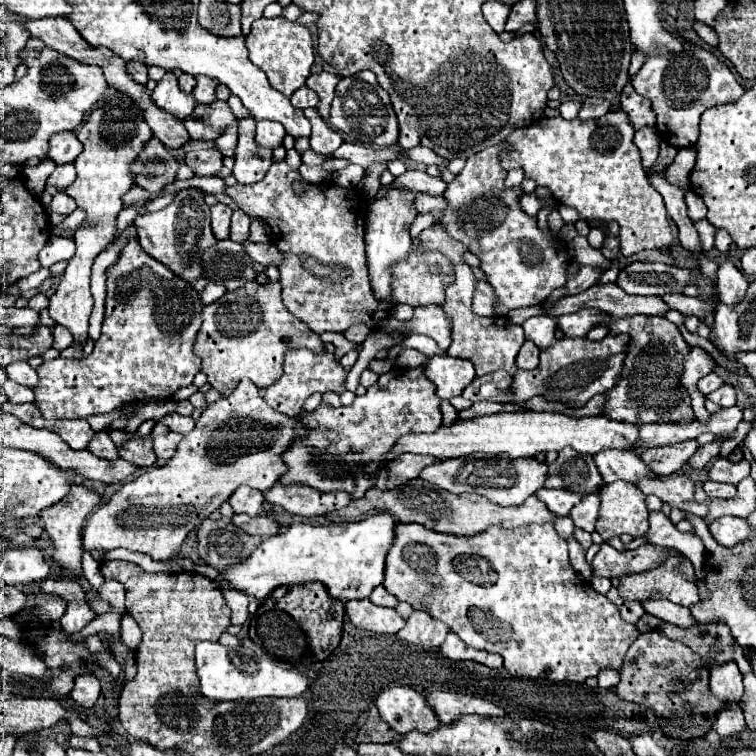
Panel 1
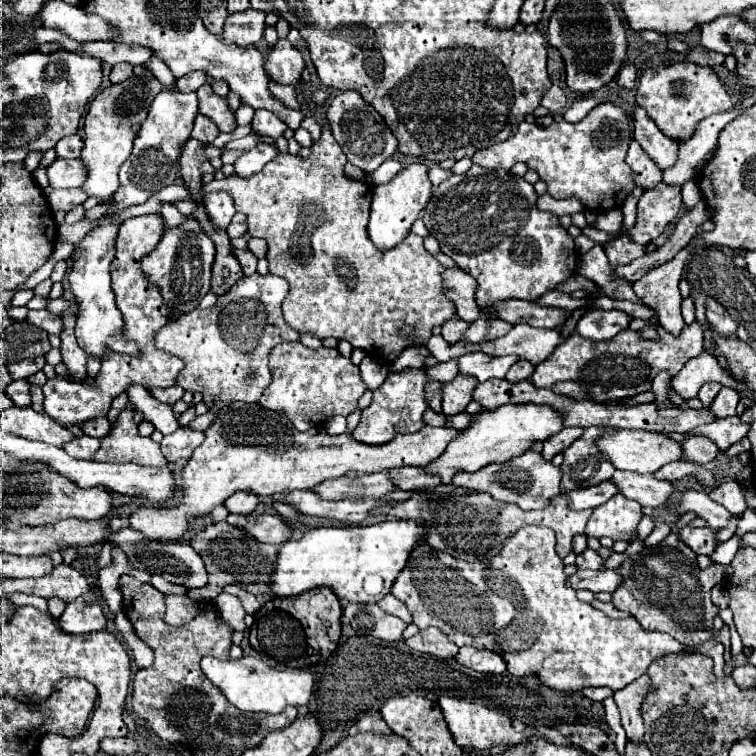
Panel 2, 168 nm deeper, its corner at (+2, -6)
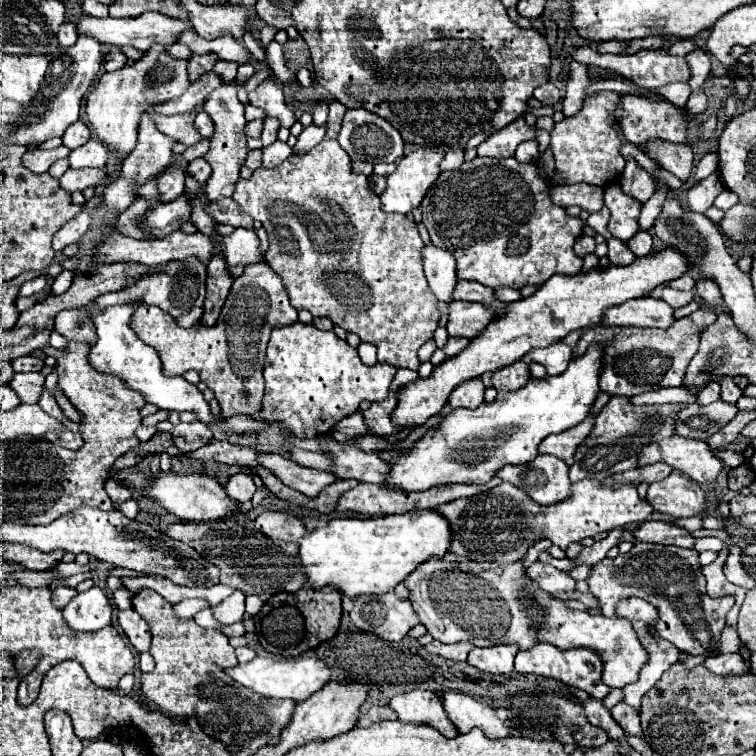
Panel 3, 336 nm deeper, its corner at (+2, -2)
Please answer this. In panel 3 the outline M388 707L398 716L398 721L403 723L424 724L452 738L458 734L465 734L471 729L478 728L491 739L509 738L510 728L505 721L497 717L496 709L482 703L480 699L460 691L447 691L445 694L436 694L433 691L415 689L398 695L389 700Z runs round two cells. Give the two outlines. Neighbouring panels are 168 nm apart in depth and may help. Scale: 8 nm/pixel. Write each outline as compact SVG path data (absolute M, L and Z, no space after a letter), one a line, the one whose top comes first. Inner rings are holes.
M415 689L398 695L389 700L388 707L403 723L424 724L452 738L457 737L457 728L449 720L440 694L424 689Z
M447 691L441 695L443 706L457 728L458 734L465 734L478 728L491 739L509 738L510 728L497 717L496 709L482 703L480 699L460 691Z

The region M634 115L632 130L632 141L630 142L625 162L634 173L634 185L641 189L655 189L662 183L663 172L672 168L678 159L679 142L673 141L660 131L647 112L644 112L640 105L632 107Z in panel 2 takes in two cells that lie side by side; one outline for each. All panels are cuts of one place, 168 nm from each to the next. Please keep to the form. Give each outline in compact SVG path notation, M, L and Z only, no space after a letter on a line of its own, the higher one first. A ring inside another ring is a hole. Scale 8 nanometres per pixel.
M635 104L632 113L632 140L641 145L658 169L665 171L672 168L678 159L679 142L664 135L640 105Z
M637 141L630 142L625 162L634 173L634 185L641 189L655 189L662 183L663 172L657 168Z

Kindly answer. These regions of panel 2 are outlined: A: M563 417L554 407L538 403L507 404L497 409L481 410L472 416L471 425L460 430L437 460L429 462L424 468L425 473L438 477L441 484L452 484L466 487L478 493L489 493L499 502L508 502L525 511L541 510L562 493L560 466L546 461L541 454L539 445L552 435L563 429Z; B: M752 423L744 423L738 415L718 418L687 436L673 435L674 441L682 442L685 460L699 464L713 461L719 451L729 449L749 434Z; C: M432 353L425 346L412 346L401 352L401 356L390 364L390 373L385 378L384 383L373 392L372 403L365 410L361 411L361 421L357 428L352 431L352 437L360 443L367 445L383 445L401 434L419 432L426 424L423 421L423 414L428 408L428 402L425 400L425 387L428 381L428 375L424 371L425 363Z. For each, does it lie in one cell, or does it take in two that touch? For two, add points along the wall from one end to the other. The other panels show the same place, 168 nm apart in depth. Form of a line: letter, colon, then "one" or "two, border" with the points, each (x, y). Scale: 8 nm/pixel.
A: two, border (538, 446), (528, 448), (511, 460), (493, 462), (473, 472), (460, 471), (452, 483)
B: two, border (681, 441), (687, 436), (700, 434), (708, 437), (720, 450)
C: two, border (423, 370), (407, 367), (390, 372)

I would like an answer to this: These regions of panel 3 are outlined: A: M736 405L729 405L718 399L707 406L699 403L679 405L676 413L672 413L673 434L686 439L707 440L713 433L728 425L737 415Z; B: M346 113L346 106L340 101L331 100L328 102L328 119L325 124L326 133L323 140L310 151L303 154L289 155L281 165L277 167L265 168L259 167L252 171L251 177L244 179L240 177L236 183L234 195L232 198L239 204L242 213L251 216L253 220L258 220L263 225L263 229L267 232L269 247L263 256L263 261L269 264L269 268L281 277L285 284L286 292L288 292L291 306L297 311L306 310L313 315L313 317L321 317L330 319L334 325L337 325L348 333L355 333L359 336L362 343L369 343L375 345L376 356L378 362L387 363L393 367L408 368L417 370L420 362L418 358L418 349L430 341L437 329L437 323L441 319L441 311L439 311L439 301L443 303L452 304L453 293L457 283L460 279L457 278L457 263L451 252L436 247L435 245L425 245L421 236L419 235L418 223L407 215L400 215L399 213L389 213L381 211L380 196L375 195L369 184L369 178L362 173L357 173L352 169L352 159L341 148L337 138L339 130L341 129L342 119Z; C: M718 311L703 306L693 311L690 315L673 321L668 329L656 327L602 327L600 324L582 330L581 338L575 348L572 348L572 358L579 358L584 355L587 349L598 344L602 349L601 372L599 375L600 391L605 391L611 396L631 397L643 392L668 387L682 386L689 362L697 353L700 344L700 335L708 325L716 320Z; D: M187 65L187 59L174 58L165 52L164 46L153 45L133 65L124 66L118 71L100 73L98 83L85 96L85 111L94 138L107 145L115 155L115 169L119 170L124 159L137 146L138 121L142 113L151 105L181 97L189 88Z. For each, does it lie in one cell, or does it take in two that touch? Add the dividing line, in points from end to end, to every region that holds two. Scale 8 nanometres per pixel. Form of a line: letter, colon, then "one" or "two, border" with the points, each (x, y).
A: one
B: two, border (426, 245), (421, 250), (424, 276), (430, 290), (439, 300)
C: one
D: one

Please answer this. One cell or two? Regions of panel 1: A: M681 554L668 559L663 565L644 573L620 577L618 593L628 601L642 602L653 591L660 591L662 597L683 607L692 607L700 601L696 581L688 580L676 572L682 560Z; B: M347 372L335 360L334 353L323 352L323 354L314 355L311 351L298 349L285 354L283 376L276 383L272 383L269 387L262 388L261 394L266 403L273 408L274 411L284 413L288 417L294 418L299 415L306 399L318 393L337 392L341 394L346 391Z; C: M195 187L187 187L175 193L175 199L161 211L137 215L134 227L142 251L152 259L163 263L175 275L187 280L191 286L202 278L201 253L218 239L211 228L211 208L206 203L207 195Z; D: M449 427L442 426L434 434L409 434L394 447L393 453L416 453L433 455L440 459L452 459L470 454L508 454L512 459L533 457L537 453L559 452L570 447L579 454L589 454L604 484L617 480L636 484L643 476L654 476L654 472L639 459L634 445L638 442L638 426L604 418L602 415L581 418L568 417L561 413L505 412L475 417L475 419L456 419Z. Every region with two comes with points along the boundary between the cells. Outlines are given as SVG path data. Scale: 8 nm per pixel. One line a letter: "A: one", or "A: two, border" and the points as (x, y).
A: one
B: one
C: one
D: two, border (632, 449), (604, 448), (598, 450), (592, 456)

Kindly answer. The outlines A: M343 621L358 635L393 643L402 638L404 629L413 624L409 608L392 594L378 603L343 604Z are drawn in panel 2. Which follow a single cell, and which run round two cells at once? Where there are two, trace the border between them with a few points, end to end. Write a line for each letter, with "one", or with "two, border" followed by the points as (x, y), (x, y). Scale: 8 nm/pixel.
A: two, border (378, 603), (386, 612), (397, 616), (407, 625)

